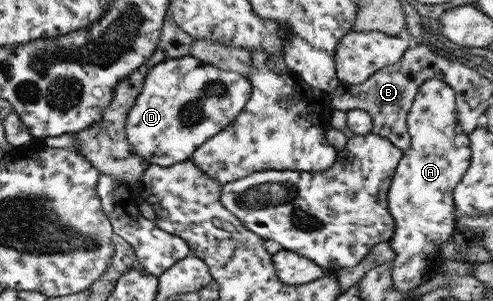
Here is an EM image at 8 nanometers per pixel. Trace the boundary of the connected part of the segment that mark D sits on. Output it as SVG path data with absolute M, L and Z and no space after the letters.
M191 56L167 59L148 70L142 91L126 116L125 131L133 149L148 164L170 167L191 159L193 153L212 136L231 124L244 109L252 93L252 82L235 71L222 71Z

